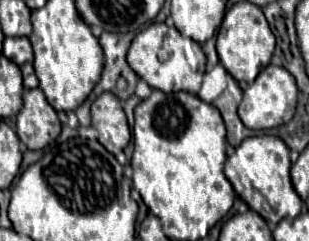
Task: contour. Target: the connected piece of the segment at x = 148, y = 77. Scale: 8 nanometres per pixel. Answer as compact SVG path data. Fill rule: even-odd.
M152 23L144 31L140 31L134 37L126 59L128 59L128 65L136 71L136 75L142 81L146 81L152 89L158 89L164 93L188 91L196 95L206 67L206 55L200 49L200 45L196 41L184 39L176 27L168 27L166 23Z

